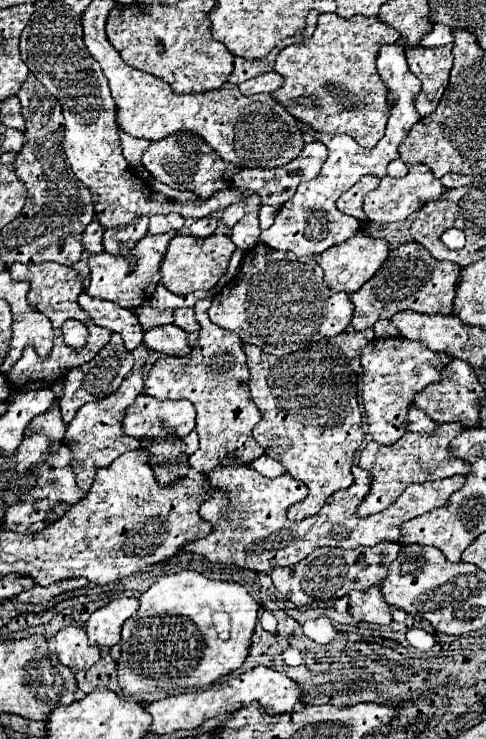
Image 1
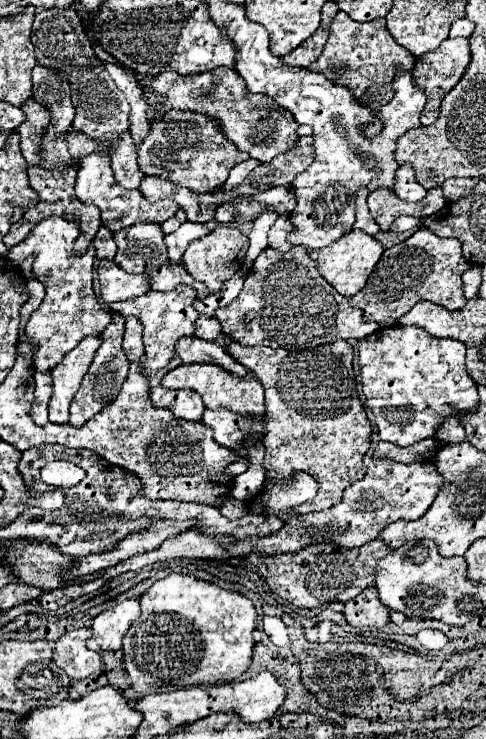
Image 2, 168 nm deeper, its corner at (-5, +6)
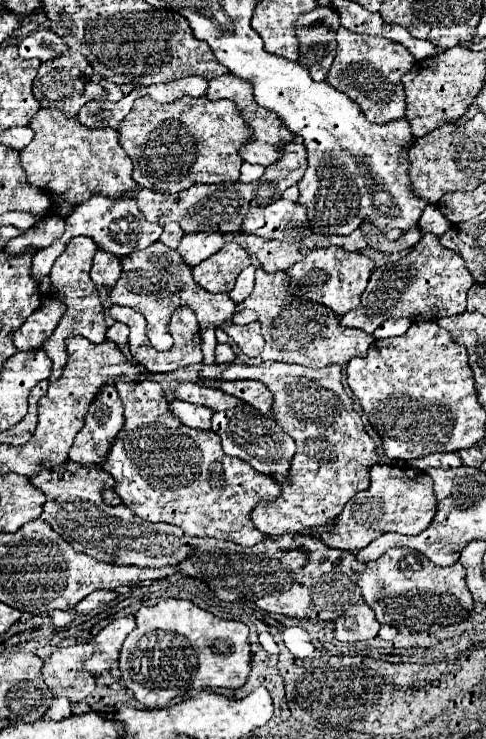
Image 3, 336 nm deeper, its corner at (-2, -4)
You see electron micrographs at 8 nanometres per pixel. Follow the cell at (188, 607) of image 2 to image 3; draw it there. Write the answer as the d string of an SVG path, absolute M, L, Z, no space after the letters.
M167 598L155 606L141 606L135 614L137 628L125 638L119 668L121 680L133 692L135 700L145 708L165 708L171 700L203 688L241 688L247 682L251 670L251 650L249 650L249 628L239 620L223 620L211 612L197 608L189 600Z

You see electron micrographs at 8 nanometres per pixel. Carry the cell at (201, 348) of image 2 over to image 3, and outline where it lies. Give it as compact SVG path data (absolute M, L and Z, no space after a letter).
M201 380L203 384L207 382L207 386L213 386L213 388L219 388L247 404L251 404L253 408L257 408L259 412L263 414L269 414L271 410L271 392L261 384L261 382L253 382L253 380Z

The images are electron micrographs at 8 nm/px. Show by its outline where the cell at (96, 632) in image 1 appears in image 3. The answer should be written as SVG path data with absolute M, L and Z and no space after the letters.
M125 616L119 620L109 622L95 638L95 652L89 660L85 660L85 670L91 674L101 674L113 666L113 662L119 658L119 650L123 646L123 640L127 634L135 628L135 618Z

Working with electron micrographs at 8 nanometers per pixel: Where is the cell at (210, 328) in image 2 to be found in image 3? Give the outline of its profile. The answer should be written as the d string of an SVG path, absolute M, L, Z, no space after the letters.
M217 344L215 348L215 362L221 364L221 362L233 362L233 350L229 344Z

